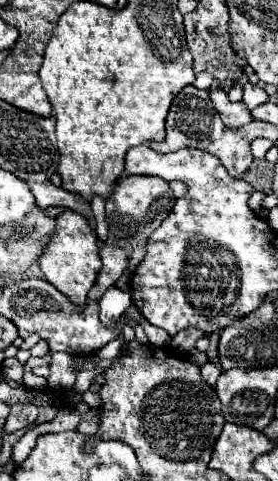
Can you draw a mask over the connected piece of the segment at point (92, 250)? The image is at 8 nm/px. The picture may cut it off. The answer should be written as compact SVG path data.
M64 210L60 216L56 216L56 230L40 254L38 266L44 278L54 284L64 296L68 296L74 304L86 302L86 294L90 292L90 286L94 286L94 278L98 276L102 262L98 256L96 234L92 232L88 220L82 214Z

